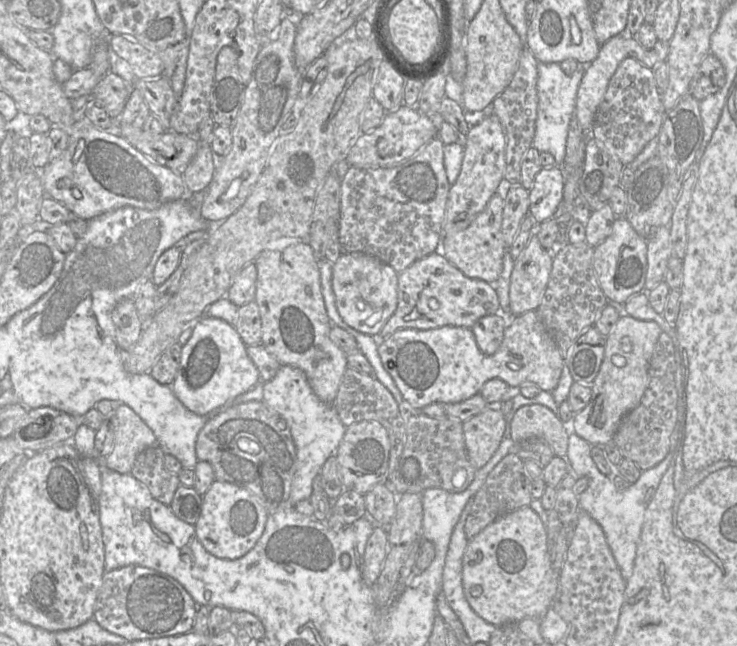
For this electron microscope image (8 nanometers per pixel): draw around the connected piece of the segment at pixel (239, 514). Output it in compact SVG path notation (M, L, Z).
M215 480L202 496L202 508L195 532L210 554L221 559L238 559L247 554L262 536L269 513L247 489Z

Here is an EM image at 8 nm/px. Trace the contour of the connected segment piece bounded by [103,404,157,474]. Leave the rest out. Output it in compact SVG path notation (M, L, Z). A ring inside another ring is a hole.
M117 404L114 414L114 447L103 461L110 470L129 474L138 455L157 444L157 439L145 422L126 404Z

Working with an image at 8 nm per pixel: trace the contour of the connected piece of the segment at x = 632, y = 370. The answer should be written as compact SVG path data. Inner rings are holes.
M623 314L606 337L605 352L600 370L590 384L592 397L588 405L574 414L573 431L591 445L605 445L613 441L623 417L634 409L649 384L650 360L662 333L654 321L638 320Z

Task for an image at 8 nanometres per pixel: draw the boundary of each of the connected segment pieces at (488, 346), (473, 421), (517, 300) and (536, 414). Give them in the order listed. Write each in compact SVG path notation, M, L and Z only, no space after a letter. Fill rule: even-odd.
M498 312L478 319L471 330L480 351L485 355L493 355L502 343L505 328L506 320Z
M500 403L488 404L482 412L463 422L468 456L476 469L483 467L492 458L506 428L506 418L500 410Z
M531 235L510 277L509 299L513 315L519 316L539 307L552 270L553 252L542 247L537 235Z
M530 404L520 407L511 421L515 444L529 439L544 439L556 456L567 459L569 427L547 406Z

